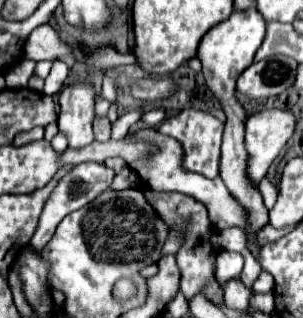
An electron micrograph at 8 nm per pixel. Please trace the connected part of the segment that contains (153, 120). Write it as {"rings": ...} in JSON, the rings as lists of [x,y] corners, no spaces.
{"rings":[[[154,108],[154,110],[146,112],[144,118],[142,118],[142,122],[144,122],[146,126],[152,126],[152,128],[158,126],[162,120],[164,120],[164,110],[162,110],[162,108]]]}

